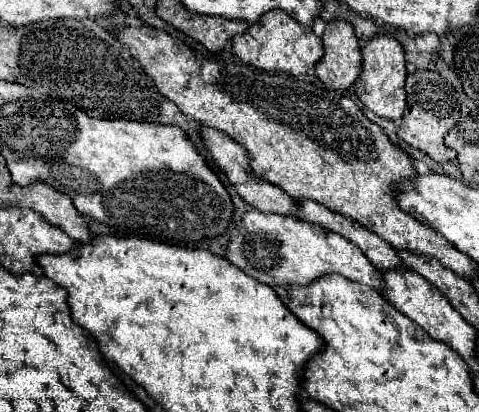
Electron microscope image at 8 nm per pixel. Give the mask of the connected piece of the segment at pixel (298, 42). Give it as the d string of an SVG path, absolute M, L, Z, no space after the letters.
M267 11L243 35L237 35L233 39L233 53L241 61L251 63L251 65L255 65L257 69L263 69L263 71L305 75L323 57L323 43L313 33L313 29L299 25L285 11Z

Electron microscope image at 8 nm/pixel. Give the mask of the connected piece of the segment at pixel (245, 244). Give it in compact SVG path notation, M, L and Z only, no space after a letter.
M249 209L237 223L235 233L231 233L227 259L247 275L255 277L259 283L271 287L309 285L319 277L339 273L349 281L369 285L377 291L385 289L383 271L379 271L349 239L343 239L331 231L323 231L323 227L317 223L307 223L285 215L261 213L257 209Z

